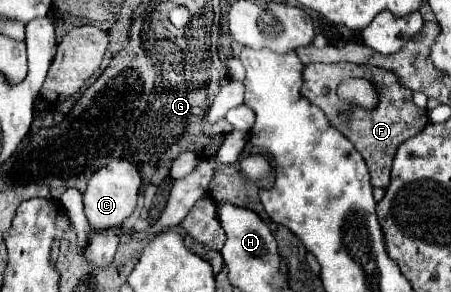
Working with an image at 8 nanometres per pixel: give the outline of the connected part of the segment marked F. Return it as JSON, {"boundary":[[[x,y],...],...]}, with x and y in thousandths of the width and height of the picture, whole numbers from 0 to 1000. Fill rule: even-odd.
{"boundary":[[[772,212],[678,219],[674,247],[670,247],[665,315],[678,342],[701,356],[723,390],[732,425],[749,452],[758,452],[785,493],[785,507],[803,527],[803,541],[820,582],[820,623],[834,644],[860,637],[865,575],[869,575],[869,548],[874,548],[882,500],[891,486],[900,486],[905,473],[922,466],[945,425],[953,425],[949,384],[931,377],[914,349],[914,308],[887,295],[882,267],[869,247],[834,233],[834,226],[794,226],[794,219],[772,219]],[[772,267],[807,267],[807,274],[825,281],[834,315],[838,315],[838,336],[843,336],[838,363],[825,377],[807,377],[807,370],[758,349],[749,329],[749,295],[754,295],[754,281],[763,281]]]}

